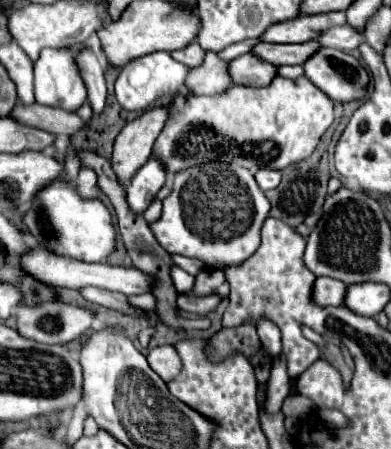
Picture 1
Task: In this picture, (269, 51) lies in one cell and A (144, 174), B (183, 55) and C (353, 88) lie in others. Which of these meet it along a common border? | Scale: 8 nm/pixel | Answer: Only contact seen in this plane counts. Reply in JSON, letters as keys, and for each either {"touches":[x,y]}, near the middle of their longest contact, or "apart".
{"A":"apart","B":"apart","C":{"touches":[310,54]}}

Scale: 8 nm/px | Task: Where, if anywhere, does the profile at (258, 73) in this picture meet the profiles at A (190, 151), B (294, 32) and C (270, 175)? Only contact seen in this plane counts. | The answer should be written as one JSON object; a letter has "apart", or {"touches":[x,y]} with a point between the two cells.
{"A":{"touches":[254,86]},"B":"apart","C":"apart"}

